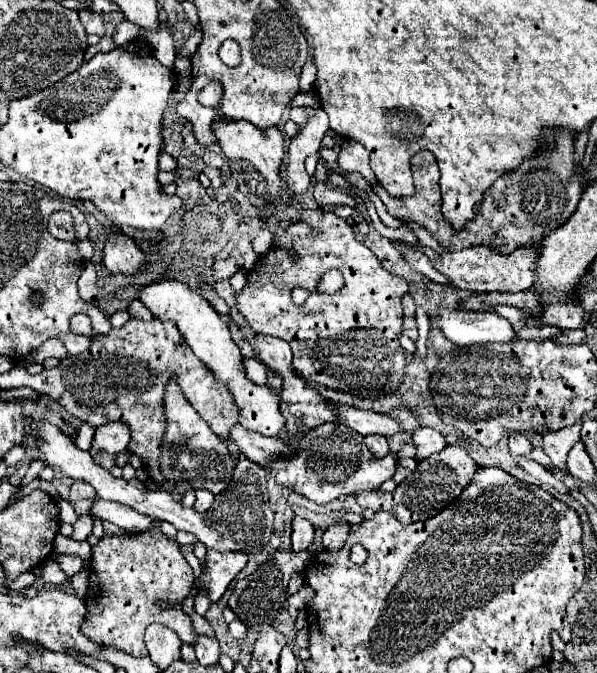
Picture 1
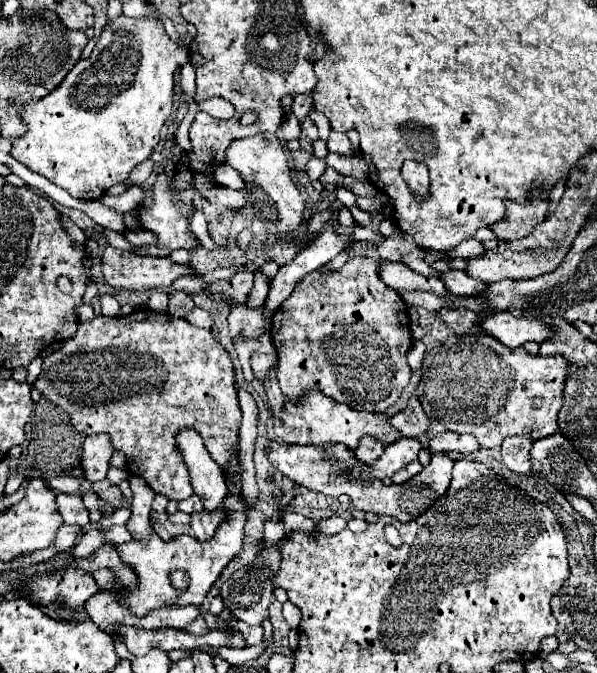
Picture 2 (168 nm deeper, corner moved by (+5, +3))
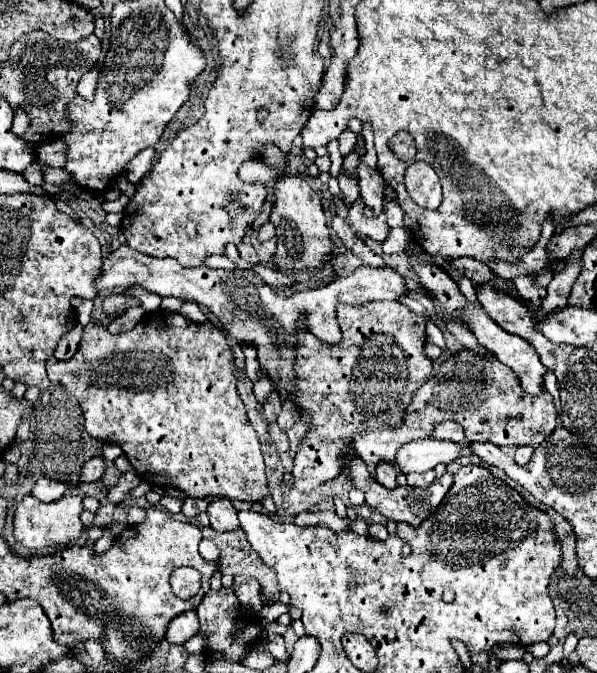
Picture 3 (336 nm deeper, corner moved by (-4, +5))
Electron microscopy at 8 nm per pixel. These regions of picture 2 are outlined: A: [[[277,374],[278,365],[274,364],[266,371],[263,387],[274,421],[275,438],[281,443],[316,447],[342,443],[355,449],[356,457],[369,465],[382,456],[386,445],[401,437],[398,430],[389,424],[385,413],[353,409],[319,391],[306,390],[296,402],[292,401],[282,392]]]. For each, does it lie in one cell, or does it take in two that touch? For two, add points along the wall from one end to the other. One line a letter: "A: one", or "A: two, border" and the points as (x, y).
A: two, border (385, 445), (371, 435), (365, 435), (358, 442), (355, 449)

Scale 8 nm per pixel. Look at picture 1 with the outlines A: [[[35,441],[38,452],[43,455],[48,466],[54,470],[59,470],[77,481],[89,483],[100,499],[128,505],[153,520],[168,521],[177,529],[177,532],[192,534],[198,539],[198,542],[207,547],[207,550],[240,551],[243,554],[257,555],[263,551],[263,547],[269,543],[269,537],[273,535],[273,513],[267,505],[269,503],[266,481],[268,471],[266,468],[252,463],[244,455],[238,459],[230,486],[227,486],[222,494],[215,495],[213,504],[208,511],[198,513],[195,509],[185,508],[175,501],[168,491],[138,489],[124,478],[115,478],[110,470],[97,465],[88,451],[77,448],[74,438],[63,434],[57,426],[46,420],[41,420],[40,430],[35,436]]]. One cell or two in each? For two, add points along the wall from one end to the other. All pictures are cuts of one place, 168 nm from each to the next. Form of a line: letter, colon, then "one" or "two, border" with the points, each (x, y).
A: one

